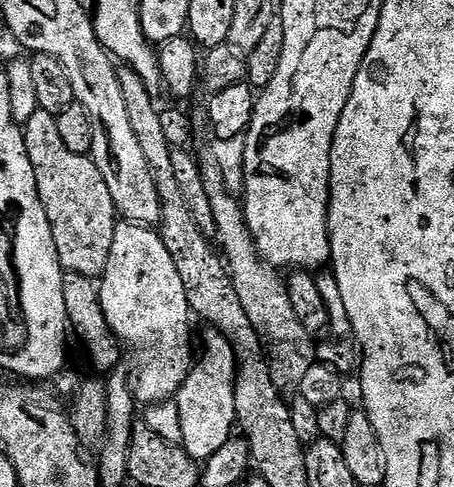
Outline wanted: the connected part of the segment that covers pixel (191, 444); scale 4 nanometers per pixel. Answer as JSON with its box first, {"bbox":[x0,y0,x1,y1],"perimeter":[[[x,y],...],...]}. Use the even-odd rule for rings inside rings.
{"bbox":[175,329,237,460],"perimeter":[[[210,329],[205,338],[205,351],[194,361],[189,375],[175,395],[179,408],[179,420],[183,424],[180,445],[192,458],[204,460],[215,456],[223,444],[234,433],[235,380],[237,379],[237,357],[233,345],[219,331]]]}

